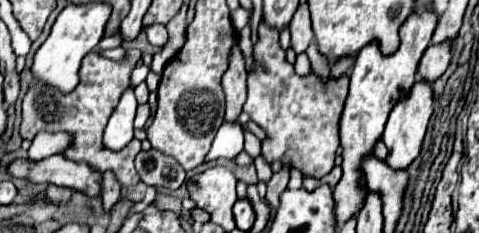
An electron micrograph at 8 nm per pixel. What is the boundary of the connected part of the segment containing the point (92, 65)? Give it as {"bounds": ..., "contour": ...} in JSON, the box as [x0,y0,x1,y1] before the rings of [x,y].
{"bounds":[20,50,140,188],"contour":[[[128,50],[126,62],[114,62],[114,60],[108,60],[94,52],[84,56],[82,68],[80,68],[80,84],[66,96],[60,94],[56,88],[48,88],[40,82],[34,82],[22,102],[20,136],[26,140],[32,140],[42,130],[46,130],[46,132],[66,130],[74,136],[74,144],[66,150],[64,156],[68,156],[74,162],[86,162],[88,166],[96,168],[98,172],[112,170],[124,188],[136,186],[140,182],[140,178],[134,168],[134,158],[140,152],[140,142],[134,140],[124,150],[112,152],[104,146],[102,134],[108,124],[108,118],[112,116],[114,108],[118,106],[118,102],[122,98],[122,94],[132,88],[130,74],[132,74],[132,68],[136,66],[138,58],[140,58],[140,50]]]}

